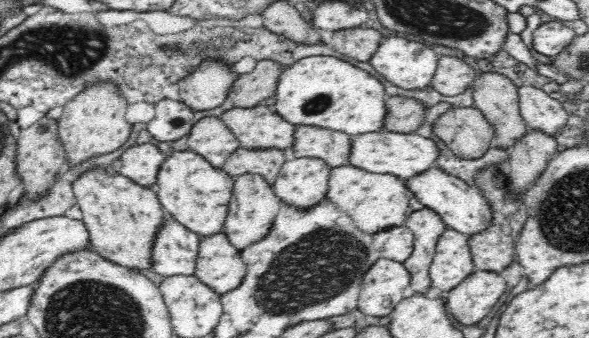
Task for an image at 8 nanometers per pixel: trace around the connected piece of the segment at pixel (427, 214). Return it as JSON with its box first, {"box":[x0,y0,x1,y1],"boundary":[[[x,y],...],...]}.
{"box":[403,207,448,294],"boundary":[[[426,207],[413,211],[406,218],[405,226],[411,229],[414,234],[414,251],[403,262],[412,274],[410,292],[431,294],[429,269],[436,253],[436,243],[448,227],[438,212]]]}

